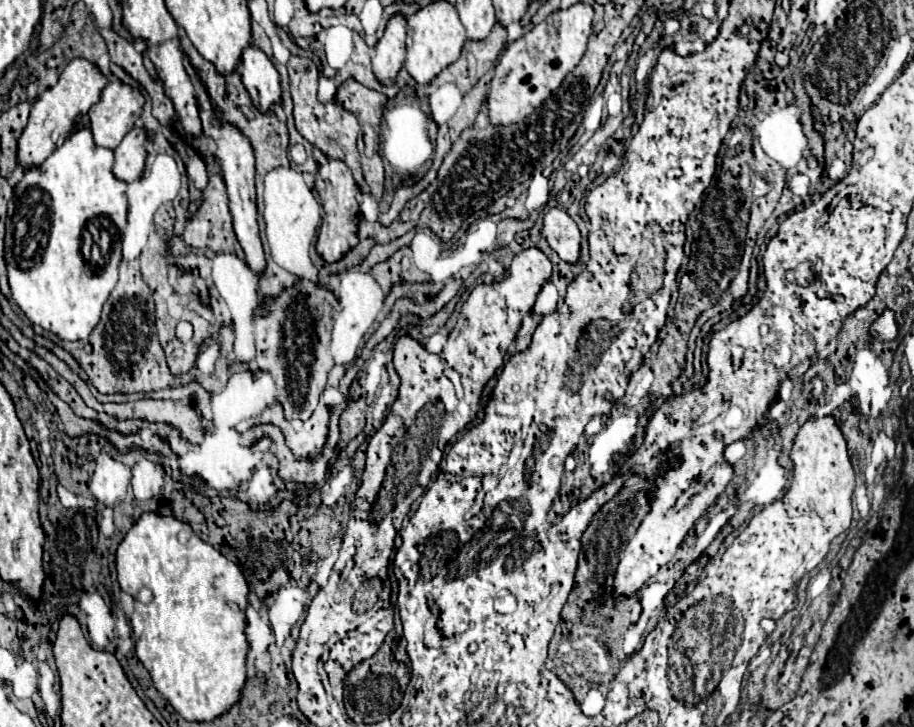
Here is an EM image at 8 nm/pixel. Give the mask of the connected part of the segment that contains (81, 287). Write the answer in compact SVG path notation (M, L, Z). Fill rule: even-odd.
M79 129L75 131L55 153L51 153L39 167L31 167L25 171L23 179L15 185L15 195L9 203L9 211L7 211L7 237L5 237L5 261L7 261L7 271L9 271L9 287L13 293L13 299L17 301L17 305L25 311L25 315L31 319L31 323L41 325L47 331L53 331L55 335L59 335L65 341L79 341L79 339L87 339L89 333L95 329L95 325L99 323L99 315L101 315L101 307L105 303L105 299L109 297L111 289L117 283L117 267L121 261L121 233L125 229L125 219L127 219L127 183L119 181L113 175L113 151L111 149L97 149L93 135L89 129ZM85 231L93 233L93 247L99 249L99 253L93 253L93 257L89 255L89 259L85 259L83 251L79 251L79 247L83 247L83 243L87 241L83 235Z

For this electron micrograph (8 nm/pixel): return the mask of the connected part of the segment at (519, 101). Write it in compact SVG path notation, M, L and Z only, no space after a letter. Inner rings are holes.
M577 3L565 11L551 13L521 39L507 45L495 67L491 91L487 97L491 123L511 125L523 121L545 101L547 95L551 95L551 91L561 85L565 75L581 61L585 53L587 37L591 33L591 21L593 9L589 5Z

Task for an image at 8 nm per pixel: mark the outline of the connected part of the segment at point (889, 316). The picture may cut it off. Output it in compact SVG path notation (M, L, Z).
M885 311L871 327L873 335L877 335L879 339L887 341L887 339L895 339L897 337L897 325L893 319L893 311Z

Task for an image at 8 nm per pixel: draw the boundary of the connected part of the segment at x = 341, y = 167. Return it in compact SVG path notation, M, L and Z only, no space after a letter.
M327 159L327 163L319 165L315 173L315 189L319 193L321 205L325 209L323 223L317 235L317 253L333 263L339 261L349 249L353 249L359 239L357 239L357 221L359 221L359 203L355 199L357 193L357 183L353 181L351 171L347 171L345 163L339 163L339 159Z

